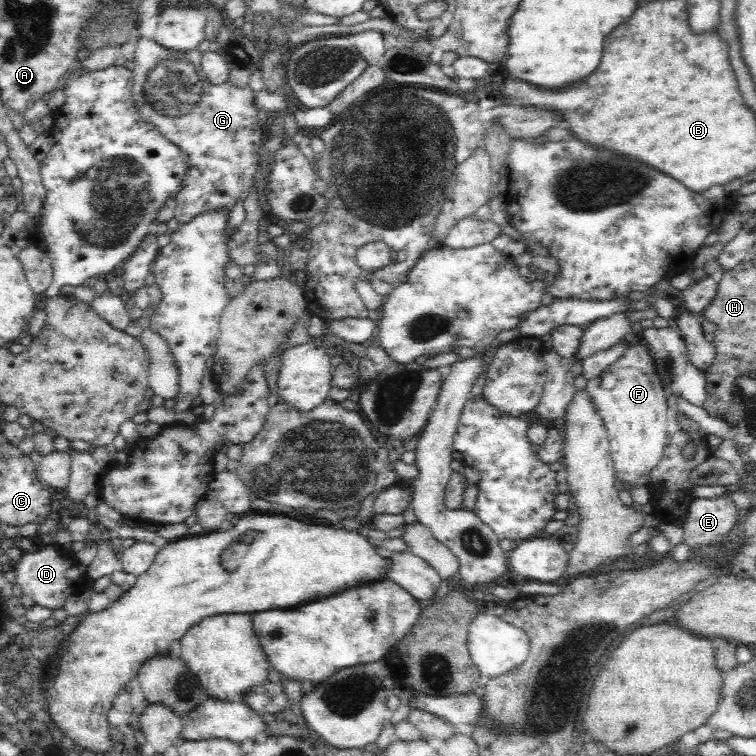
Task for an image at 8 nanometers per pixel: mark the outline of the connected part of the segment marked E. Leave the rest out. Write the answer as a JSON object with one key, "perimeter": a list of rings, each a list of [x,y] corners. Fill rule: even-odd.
{"perimeter":[[[738,484],[727,485],[723,496],[712,500],[692,499],[686,518],[682,520],[684,541],[691,550],[704,544],[717,547],[726,542],[726,535],[736,527],[743,514],[733,504],[730,495],[739,489]]]}

